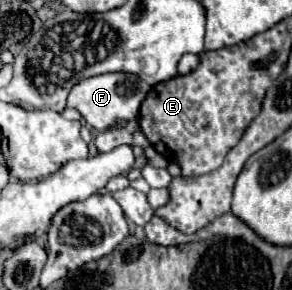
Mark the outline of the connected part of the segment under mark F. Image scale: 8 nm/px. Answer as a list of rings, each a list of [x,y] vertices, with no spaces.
[[[103,73],[103,75],[87,77],[77,85],[73,85],[67,97],[67,107],[77,109],[83,115],[83,119],[97,131],[105,131],[127,119],[137,119],[139,105],[143,97],[147,97],[149,89],[151,87],[133,73]]]

